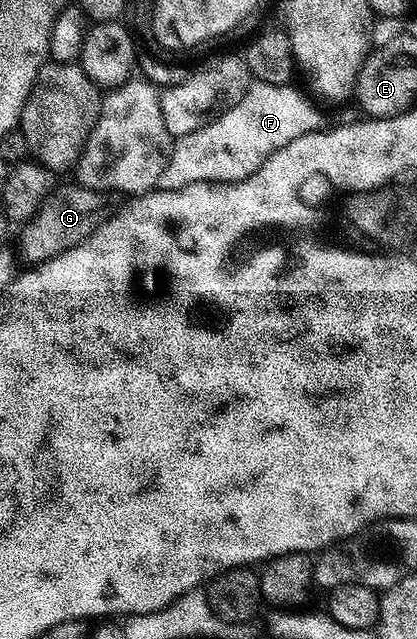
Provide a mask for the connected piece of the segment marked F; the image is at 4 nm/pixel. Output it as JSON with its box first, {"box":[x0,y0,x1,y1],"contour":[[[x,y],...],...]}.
{"box":[158,81,325,190],"contour":[[[253,81],[238,104],[217,114],[202,128],[175,139],[170,160],[162,168],[162,176],[158,176],[159,189],[181,190],[199,182],[241,182],[256,174],[268,158],[298,136],[317,133],[325,125],[324,118],[319,108],[294,87]]]}

